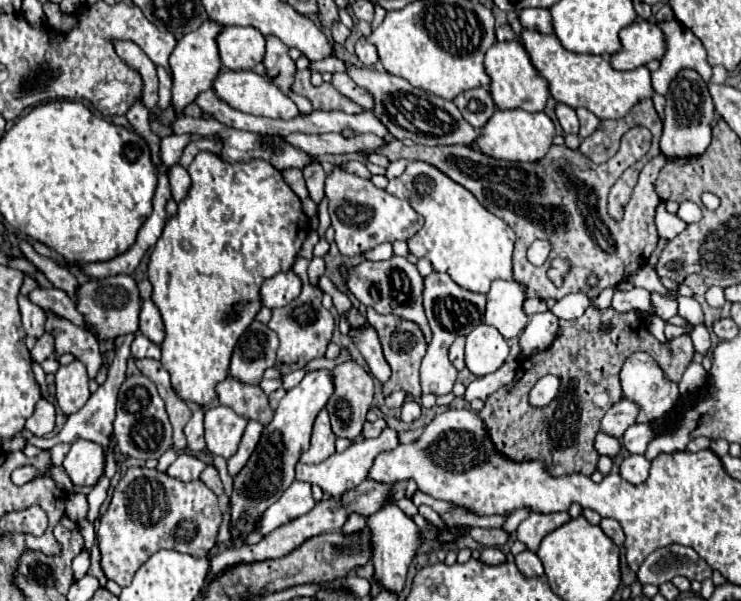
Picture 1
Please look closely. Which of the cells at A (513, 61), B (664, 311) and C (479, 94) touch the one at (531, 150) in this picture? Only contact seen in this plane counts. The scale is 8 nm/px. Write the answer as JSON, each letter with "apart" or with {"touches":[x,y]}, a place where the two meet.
{"A":{"touches":[520,109]},"B":"apart","C":{"touches":[488,119]}}

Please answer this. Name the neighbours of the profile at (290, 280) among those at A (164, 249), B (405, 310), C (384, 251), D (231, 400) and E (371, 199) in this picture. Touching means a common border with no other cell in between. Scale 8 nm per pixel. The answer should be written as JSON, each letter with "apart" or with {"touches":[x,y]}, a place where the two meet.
{"A":{"touches":[265,279]},"B":"apart","C":"apart","D":"apart","E":"apart"}

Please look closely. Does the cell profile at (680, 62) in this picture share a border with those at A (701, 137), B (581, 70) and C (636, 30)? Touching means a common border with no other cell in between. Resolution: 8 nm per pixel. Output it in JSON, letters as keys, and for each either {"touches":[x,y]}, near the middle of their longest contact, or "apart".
{"A":{"touches":[683,69]},"B":{"touches":[651,83]},"C":{"touches":[665,41]}}

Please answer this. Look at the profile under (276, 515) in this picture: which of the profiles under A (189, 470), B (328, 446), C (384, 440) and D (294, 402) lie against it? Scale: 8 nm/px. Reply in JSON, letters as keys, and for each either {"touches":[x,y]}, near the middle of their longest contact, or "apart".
{"A":"apart","B":"apart","C":{"touches":[304,481]},"D":{"touches":[273,503]}}

